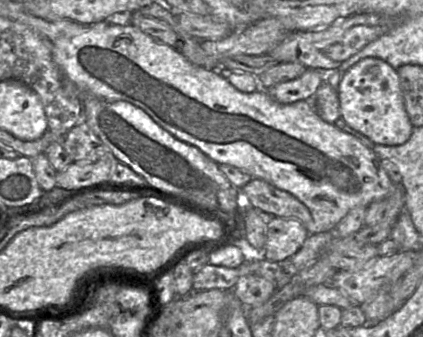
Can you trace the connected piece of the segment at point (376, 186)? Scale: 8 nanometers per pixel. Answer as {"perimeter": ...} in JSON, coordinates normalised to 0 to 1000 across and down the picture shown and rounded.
{"perimeter":[[[255,59],[203,74],[201,83],[173,110],[132,119],[123,131],[123,166],[149,220],[149,252],[158,273],[175,276],[189,300],[199,285],[222,285],[251,303],[296,300],[343,329],[378,377],[390,383],[421,415],[461,433],[511,487],[539,487],[560,496],[593,519],[596,528],[619,531],[657,561],[697,582],[730,620],[742,665],[754,685],[787,685],[804,653],[837,614],[872,611],[879,599],[908,588],[931,552],[922,525],[901,490],[901,472],[875,439],[863,433],[839,404],[799,383],[787,368],[766,359],[742,323],[733,297],[709,297],[686,309],[664,309],[648,300],[629,264],[612,261],[596,276],[577,276],[558,264],[534,231],[530,217],[487,205],[449,184],[416,142],[371,122],[336,95],[317,74],[281,71]]]}

